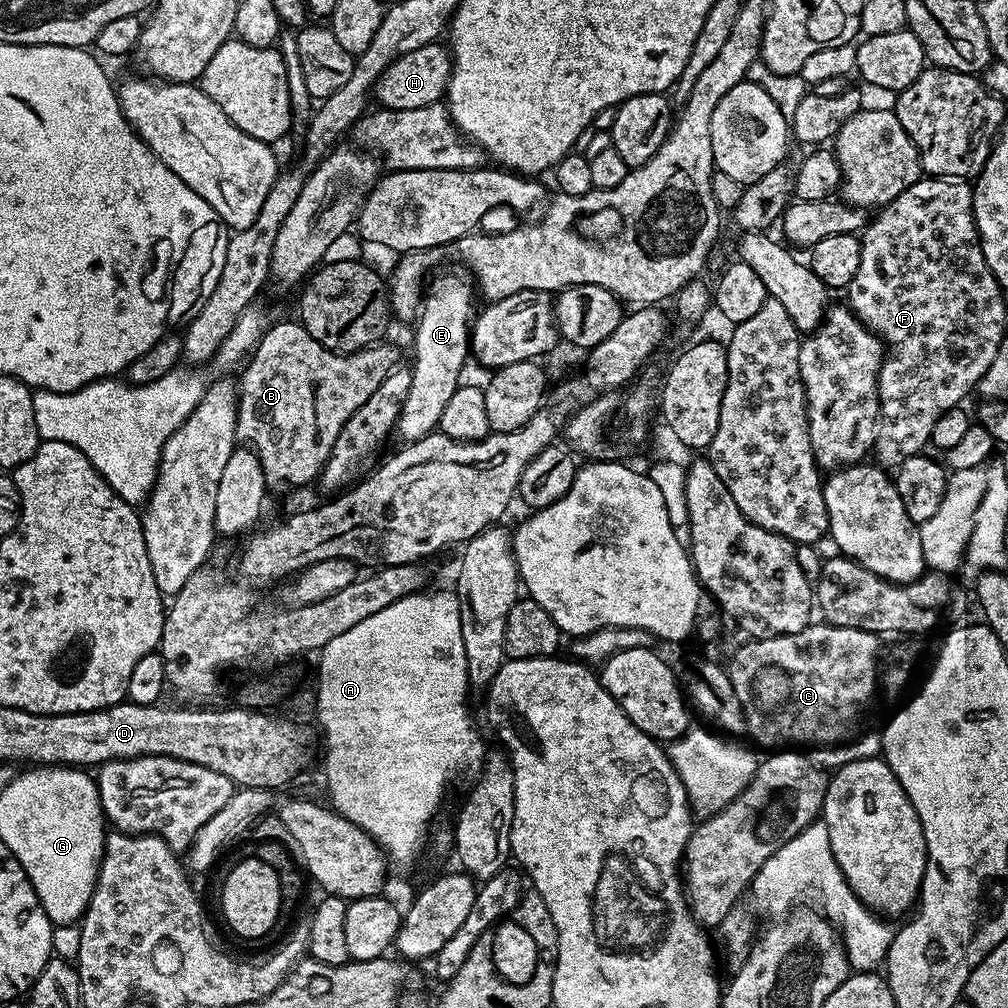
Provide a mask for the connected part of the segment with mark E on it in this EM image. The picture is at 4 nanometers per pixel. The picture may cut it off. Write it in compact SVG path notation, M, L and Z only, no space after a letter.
M444 272L441 276L435 276L433 275L427 281L420 310L414 321L414 327L416 327L416 361L410 365L412 381L408 391L404 393L404 399L400 402L400 417L396 419L394 425L395 435L397 437L400 435L401 441L404 442L420 440L423 436L437 431L446 402L450 402L454 390L459 388L462 383L460 371L463 370L464 363L470 360L472 325L478 312L478 304L472 301L472 292L474 296L473 281L467 275L464 275L465 277L459 276L456 272Z

